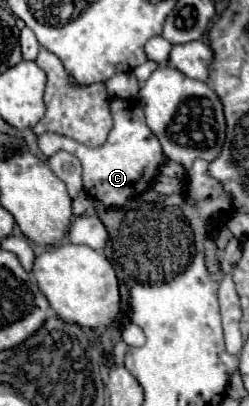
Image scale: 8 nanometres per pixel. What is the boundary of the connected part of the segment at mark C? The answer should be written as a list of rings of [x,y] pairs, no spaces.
[[[111,99],[111,115],[113,115],[113,129],[109,139],[101,147],[85,147],[69,137],[57,137],[55,133],[43,133],[39,137],[39,149],[45,157],[51,157],[59,149],[75,155],[83,165],[83,187],[85,191],[105,203],[105,205],[123,205],[131,195],[139,195],[149,189],[155,175],[159,173],[157,167],[165,159],[161,153],[161,145],[153,131],[145,125],[145,115],[135,99]]]

